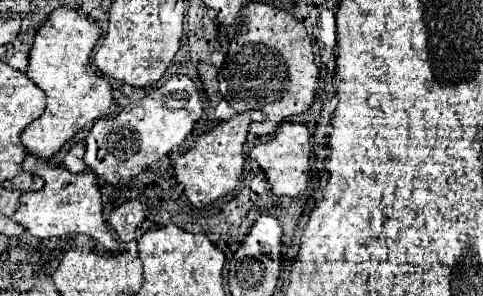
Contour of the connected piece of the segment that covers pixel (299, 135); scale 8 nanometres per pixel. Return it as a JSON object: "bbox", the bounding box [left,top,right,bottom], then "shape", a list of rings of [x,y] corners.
{"bbox":[249,122,311,196],"shape":[[[285,122],[271,140],[257,144],[249,150],[249,158],[253,158],[261,166],[275,196],[297,196],[309,186],[311,182],[309,154],[311,154],[311,134],[307,126],[297,122]]]}

